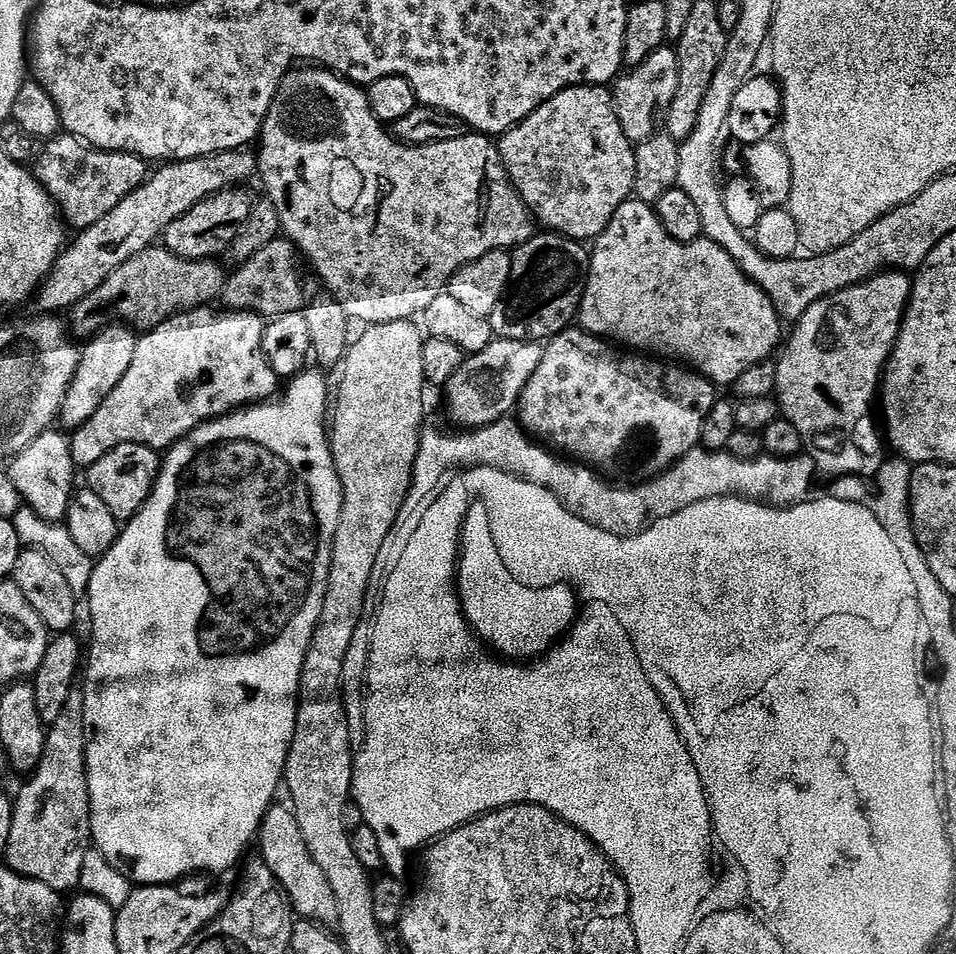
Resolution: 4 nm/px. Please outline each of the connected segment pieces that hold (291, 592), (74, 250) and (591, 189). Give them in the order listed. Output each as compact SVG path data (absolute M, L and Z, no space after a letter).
M305 370L299 376L293 376L287 381L284 393L279 393L277 398L267 402L245 406L227 416L220 416L206 424L199 424L189 436L183 436L177 444L167 449L160 466L160 476L152 488L148 501L140 508L139 514L132 517L120 529L120 535L110 550L95 561L95 568L90 578L86 602L88 612L92 615L92 645L86 648L86 667L82 672L82 691L84 694L84 725L88 741L86 742L86 766L88 767L88 789L90 790L90 806L92 807L92 844L95 851L101 852L119 872L127 873L131 883L136 886L146 884L175 885L176 880L188 876L191 872L224 872L236 863L241 863L240 855L248 843L253 843L254 837L259 833L260 822L268 813L273 803L276 791L281 791L284 778L284 767L288 761L288 748L292 745L294 730L296 729L296 701L300 694L300 675L306 658L306 650L312 641L314 630L318 626L318 618L322 614L322 602L326 598L326 586L330 574L332 561L332 539L338 526L338 518L342 510L342 486L334 466L330 432L326 427L326 417L330 412L330 384L324 381L325 373L320 370Z
M237 150L199 156L193 160L178 160L165 163L154 171L135 192L122 198L106 218L94 222L94 226L83 229L76 241L69 243L54 262L50 274L38 289L41 313L67 313L82 298L94 294L122 262L130 262L134 254L153 247L163 237L166 226L174 218L182 218L192 207L208 196L217 195L237 186L247 185L251 176L258 172L258 160L251 151Z
M604 86L564 88L542 106L538 106L510 131L499 137L500 161L508 172L508 179L516 193L532 213L541 229L557 236L567 236L577 242L592 242L608 228L618 206L633 195L634 158L636 149L632 141L622 134L622 126L612 105L612 94Z

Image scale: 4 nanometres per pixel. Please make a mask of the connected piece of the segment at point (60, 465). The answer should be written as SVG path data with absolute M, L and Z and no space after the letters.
M63 431L43 432L19 456L11 461L8 473L19 491L25 505L35 514L50 523L59 523L67 517L69 502L72 500L78 466L72 460L72 446Z

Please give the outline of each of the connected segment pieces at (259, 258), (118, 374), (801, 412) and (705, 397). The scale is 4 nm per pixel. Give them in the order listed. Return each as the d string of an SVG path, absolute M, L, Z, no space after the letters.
M278 238L262 246L262 250L258 250L254 258L243 261L237 267L240 269L225 279L223 307L234 312L255 312L261 318L301 311L306 303L306 293L304 294L304 288L300 285L299 263L301 264L298 249L287 238Z
M116 322L91 337L85 343L88 345L83 345L80 365L74 374L72 385L58 415L59 423L61 425L64 423L65 429L81 428L96 413L98 406L102 406L102 402L110 394L110 390L114 390L114 386L118 386L118 382L122 382L122 374L126 374L126 370L130 370L130 362L134 362L137 339L137 333L133 329Z
M884 270L869 276L861 284L853 284L850 288L822 298L795 321L793 328L796 329L789 340L787 337L779 353L780 360L775 361L774 396L779 411L783 419L797 428L799 443L804 443L803 451L813 460L815 467L820 472L829 472L829 477L873 478L885 464L886 440L878 423L878 393L911 293L912 280L907 271Z
M579 326L565 328L543 349L542 360L526 382L518 405L518 423L533 441L616 482L649 481L698 448L706 414L718 399L717 385L699 371L671 368L663 359L621 350Z

